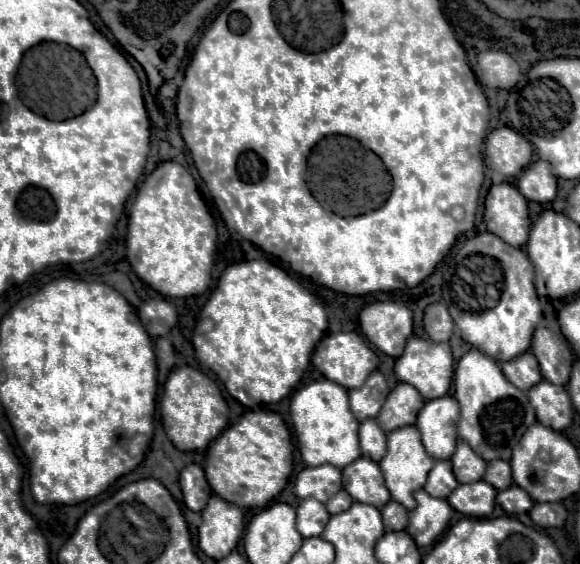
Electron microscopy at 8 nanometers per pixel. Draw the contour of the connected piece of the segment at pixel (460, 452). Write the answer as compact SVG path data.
M462 440L458 442L456 452L450 458L450 462L452 462L452 470L456 474L456 480L460 484L482 480L484 470L486 470L486 462L480 456L476 456L472 452L472 448L466 442L462 442Z

